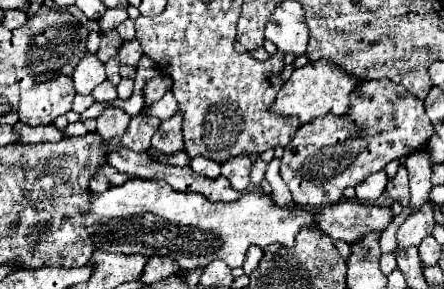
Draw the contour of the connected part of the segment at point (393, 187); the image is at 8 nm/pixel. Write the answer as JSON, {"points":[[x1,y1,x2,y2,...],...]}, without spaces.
{"points":[[399,166,395,178,387,184,387,194,389,194,395,202,399,202,399,204,403,204,403,206,409,206,411,194,409,194,409,182,407,182,407,168,405,168,405,166]]}

